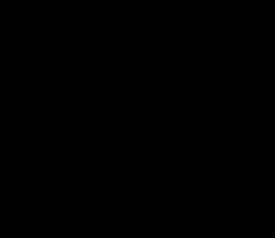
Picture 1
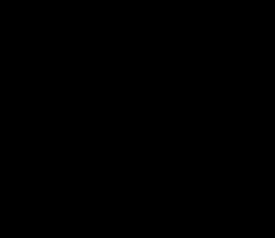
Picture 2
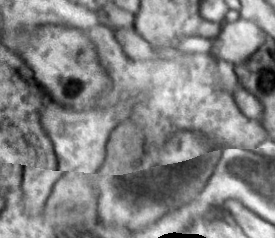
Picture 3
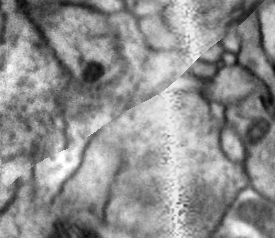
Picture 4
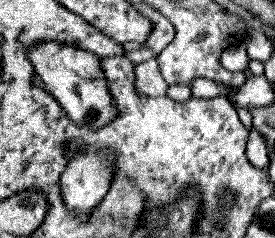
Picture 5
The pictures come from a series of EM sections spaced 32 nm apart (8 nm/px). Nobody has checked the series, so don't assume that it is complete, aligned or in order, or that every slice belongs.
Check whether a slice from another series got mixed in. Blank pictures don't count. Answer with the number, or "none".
none

